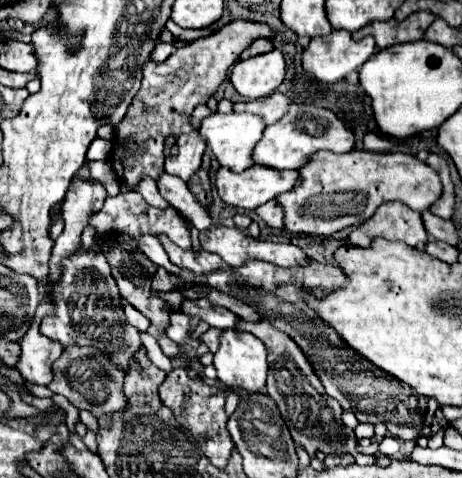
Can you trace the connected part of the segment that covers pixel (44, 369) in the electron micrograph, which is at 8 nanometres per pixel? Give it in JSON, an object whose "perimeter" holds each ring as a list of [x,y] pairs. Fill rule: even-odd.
{"perimeter":[[[44,288],[42,300],[38,304],[38,310],[34,314],[34,320],[28,328],[28,332],[20,338],[20,358],[18,358],[18,372],[24,380],[32,384],[48,384],[52,380],[52,362],[62,354],[62,344],[56,344],[56,340],[48,340],[46,336],[40,336],[40,320],[56,310],[56,304],[52,304],[48,288]]]}

